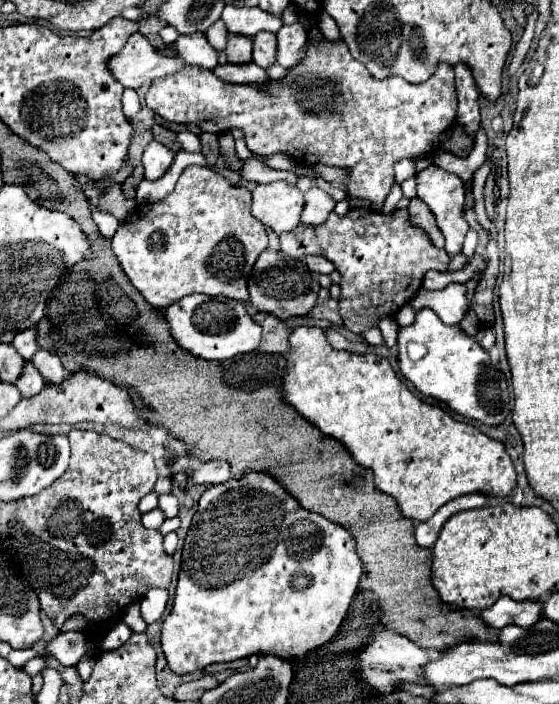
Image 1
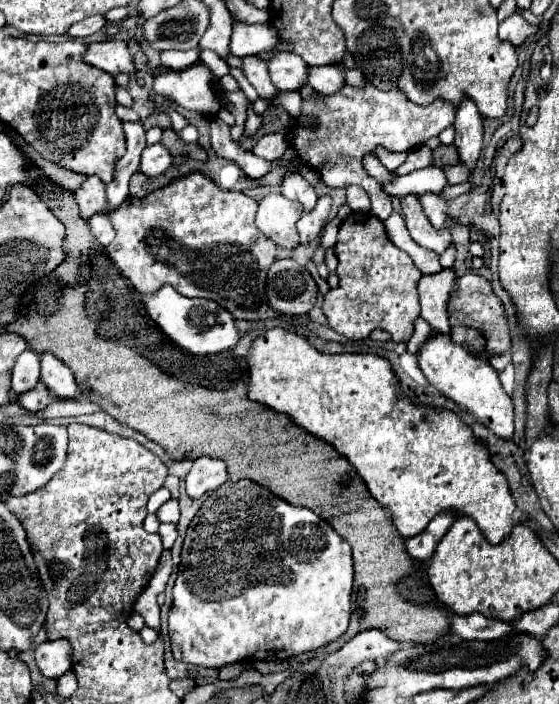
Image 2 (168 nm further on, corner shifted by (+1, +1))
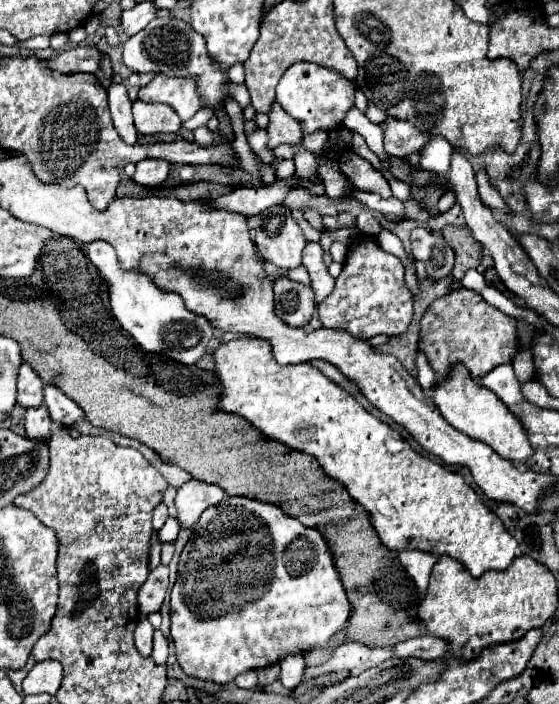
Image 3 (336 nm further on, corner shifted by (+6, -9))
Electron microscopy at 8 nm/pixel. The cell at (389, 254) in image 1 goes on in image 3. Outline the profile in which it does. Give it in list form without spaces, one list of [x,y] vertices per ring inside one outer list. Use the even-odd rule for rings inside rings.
[[[358,234],[348,246],[344,268],[336,278],[332,294],[318,304],[318,314],[324,328],[340,328],[360,340],[368,340],[378,334],[388,338],[404,334],[412,322],[414,308],[412,294],[404,284],[402,262],[384,252],[374,236]]]

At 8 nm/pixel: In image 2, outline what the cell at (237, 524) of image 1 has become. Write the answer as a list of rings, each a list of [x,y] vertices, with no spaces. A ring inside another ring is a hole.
[[[239,480],[239,482],[225,482],[221,488],[213,490],[207,500],[203,502],[197,516],[191,520],[183,552],[181,552],[181,564],[177,572],[177,582],[173,588],[173,606],[169,612],[169,636],[171,636],[171,648],[173,656],[179,662],[187,662],[193,666],[205,666],[205,668],[221,668],[225,664],[233,662],[255,662],[255,660],[287,660],[295,654],[321,648],[333,640],[337,640],[349,626],[349,616],[353,612],[351,608],[351,590],[353,590],[353,560],[351,560],[351,546],[329,526],[325,520],[321,520],[317,514],[313,514],[305,506],[293,506],[273,492],[265,490],[263,486],[251,482],[251,480]]]

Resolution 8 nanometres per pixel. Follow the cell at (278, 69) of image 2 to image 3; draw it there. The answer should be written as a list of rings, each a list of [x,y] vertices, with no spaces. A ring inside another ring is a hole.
[[[298,62],[282,74],[276,86],[276,102],[280,102],[280,106],[284,106],[288,114],[292,114],[292,118],[296,118],[298,122],[304,122],[302,128],[306,132],[334,130],[342,124],[344,112],[354,104],[354,88],[356,88],[356,82],[346,80],[334,70],[328,70],[310,62]]]

